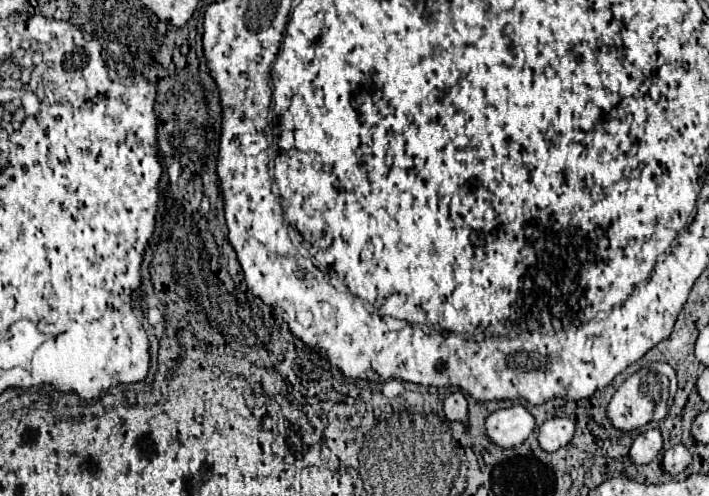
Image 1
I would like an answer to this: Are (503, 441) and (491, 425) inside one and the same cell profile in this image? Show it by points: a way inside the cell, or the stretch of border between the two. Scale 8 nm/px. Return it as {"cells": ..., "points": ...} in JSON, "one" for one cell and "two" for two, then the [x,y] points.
{"cells":"one","points":[[493,433]]}

